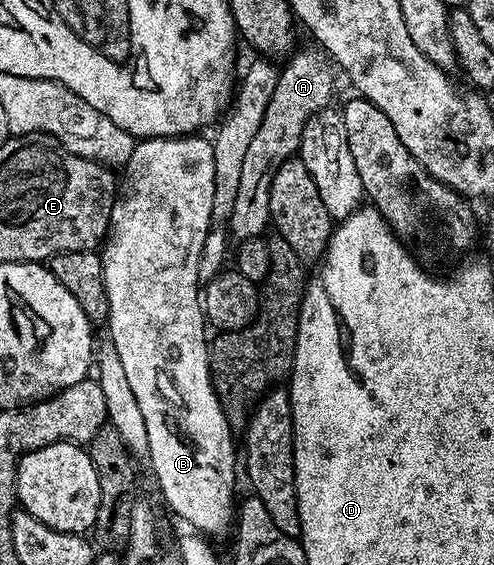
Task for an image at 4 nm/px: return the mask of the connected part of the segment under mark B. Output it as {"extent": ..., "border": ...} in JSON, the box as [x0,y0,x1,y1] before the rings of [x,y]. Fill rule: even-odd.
{"extent":[99,134,239,538],"border":[[[194,134],[192,136],[160,136],[159,138],[151,138],[150,140],[138,139],[133,146],[133,153],[131,158],[123,165],[123,172],[125,172],[125,180],[120,181],[119,184],[119,198],[113,203],[111,210],[111,218],[109,219],[109,231],[103,241],[103,247],[100,249],[99,255],[101,257],[101,264],[103,266],[103,278],[105,279],[105,289],[107,290],[107,300],[109,302],[109,318],[107,321],[107,335],[115,342],[115,350],[119,350],[119,358],[123,361],[123,366],[127,373],[127,378],[131,385],[131,391],[135,394],[135,399],[139,402],[139,410],[143,410],[143,422],[147,422],[147,440],[149,442],[149,450],[147,453],[148,460],[153,462],[153,470],[157,478],[157,484],[161,487],[161,494],[169,503],[169,508],[181,520],[186,520],[190,529],[196,530],[198,533],[204,534],[206,537],[214,538],[213,536],[221,536],[225,531],[230,531],[231,525],[235,520],[235,500],[233,504],[233,487],[237,484],[237,472],[239,468],[239,448],[233,445],[234,429],[229,423],[229,419],[225,416],[225,411],[221,405],[221,400],[217,396],[217,391],[213,388],[213,377],[209,375],[209,345],[210,341],[205,340],[205,328],[207,329],[207,321],[203,311],[203,300],[199,295],[199,258],[203,250],[203,242],[207,238],[209,229],[214,223],[213,219],[213,203],[215,202],[215,186],[217,185],[217,171],[215,170],[215,162],[218,158],[218,153],[215,148],[212,148],[207,141],[204,140],[204,135]]]}

